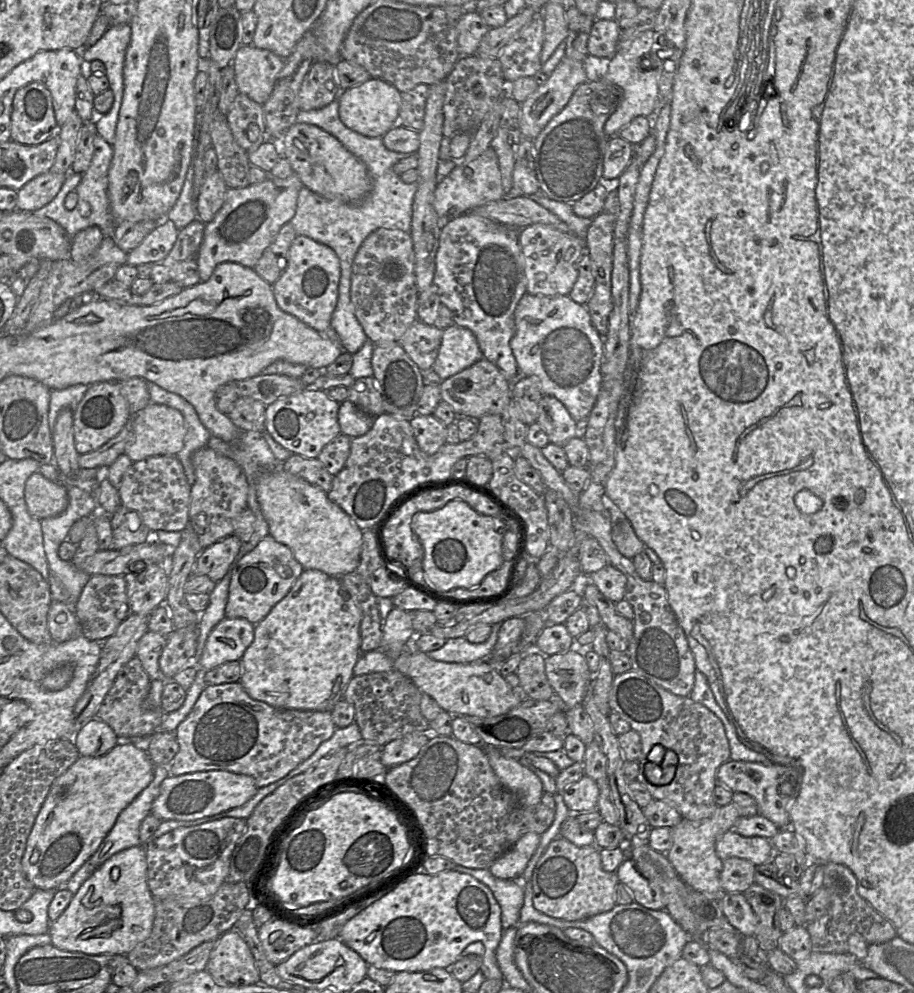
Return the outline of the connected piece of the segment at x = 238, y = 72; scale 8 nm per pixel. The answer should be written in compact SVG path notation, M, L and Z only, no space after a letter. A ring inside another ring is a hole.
M252 44L241 45L232 61L239 93L263 105L272 93L284 60Z

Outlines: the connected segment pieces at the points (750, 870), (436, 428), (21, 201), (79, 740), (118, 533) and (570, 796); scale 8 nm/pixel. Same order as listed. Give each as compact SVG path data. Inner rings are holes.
M731 857L722 861L720 885L725 892L743 893L754 883L756 866L742 858Z
M416 414L409 421L417 444L427 455L435 454L446 444L446 427L433 415Z
M48 171L31 179L17 191L16 209L36 211L51 202L66 179L65 173Z
M94 718L76 732L73 742L80 756L100 757L112 750L120 739L108 724Z
M121 505L111 517L112 542L109 550L129 545L155 542L154 533L142 522L139 515Z
M587 775L561 792L564 803L571 814L597 810L600 790L597 783Z

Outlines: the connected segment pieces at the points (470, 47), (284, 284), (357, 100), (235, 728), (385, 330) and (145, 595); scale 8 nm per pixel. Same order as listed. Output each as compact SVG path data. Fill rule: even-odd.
M468 9L457 23L457 45L460 56L474 55L488 30L489 27L481 14L474 9Z
M297 235L293 240L285 270L272 285L275 300L279 308L320 334L339 341L331 327L339 295L340 265L335 252L328 246L307 236Z
M368 79L357 86L341 91L338 98L338 113L342 123L364 136L382 137L399 122L401 93L384 80Z
M240 682L207 685L188 716L178 725L178 753L168 766L170 775L221 770L252 777L258 788L274 783L307 760L336 730L330 711L279 709L251 698Z
M379 228L363 241L352 264L350 298L368 341L374 345L400 344L404 333L418 320L418 291L410 233Z
M146 563L140 572L129 571L123 576L130 612L138 615L151 615L154 610L165 604L168 593L166 567Z

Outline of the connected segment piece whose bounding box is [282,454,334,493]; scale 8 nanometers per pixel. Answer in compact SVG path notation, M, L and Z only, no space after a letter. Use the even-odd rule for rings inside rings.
M293 454L282 463L282 468L286 472L300 477L314 486L320 487L326 493L332 488L334 476L326 470L318 458L305 458Z

